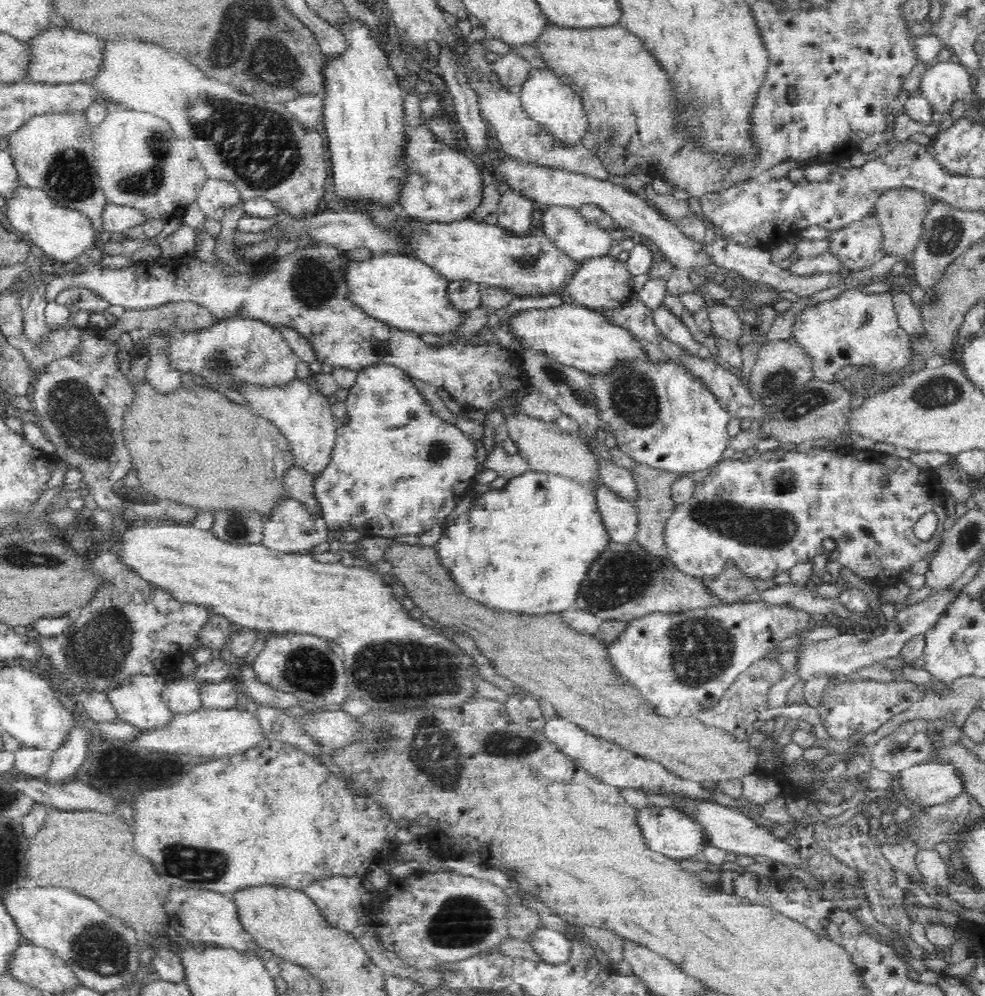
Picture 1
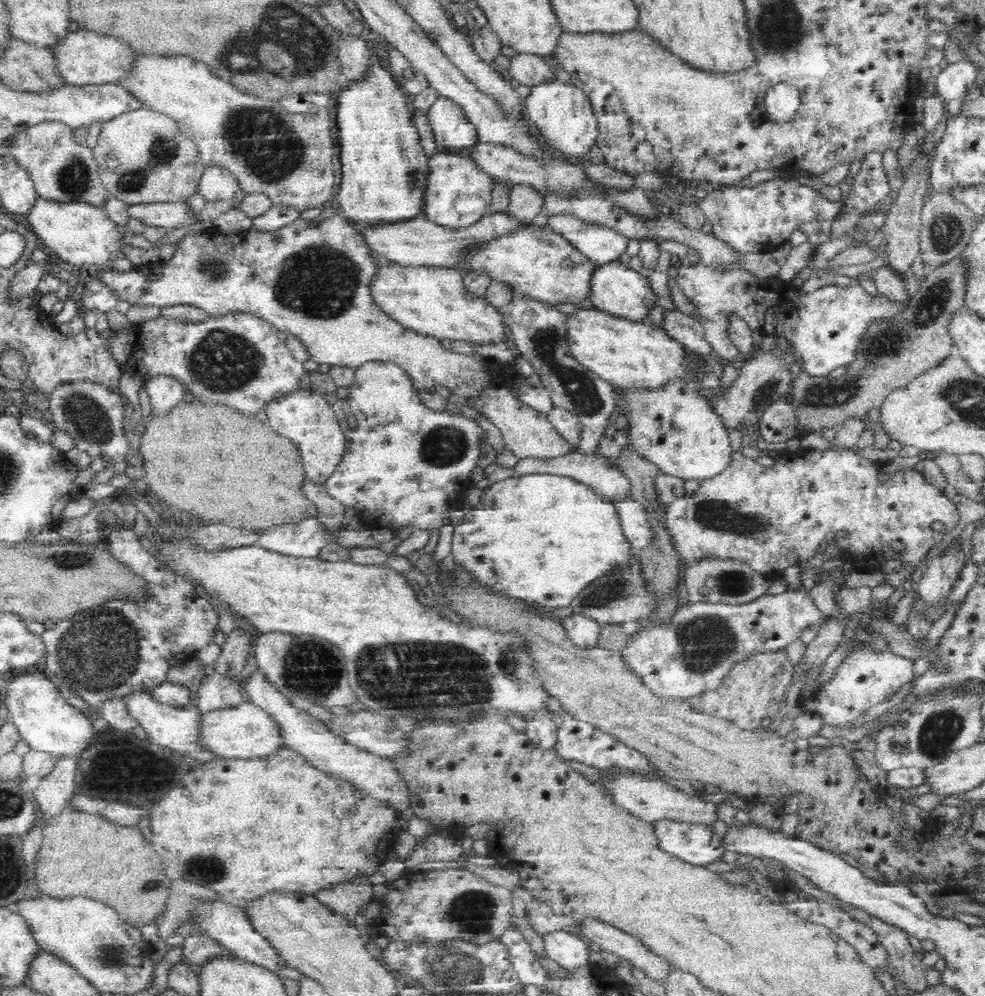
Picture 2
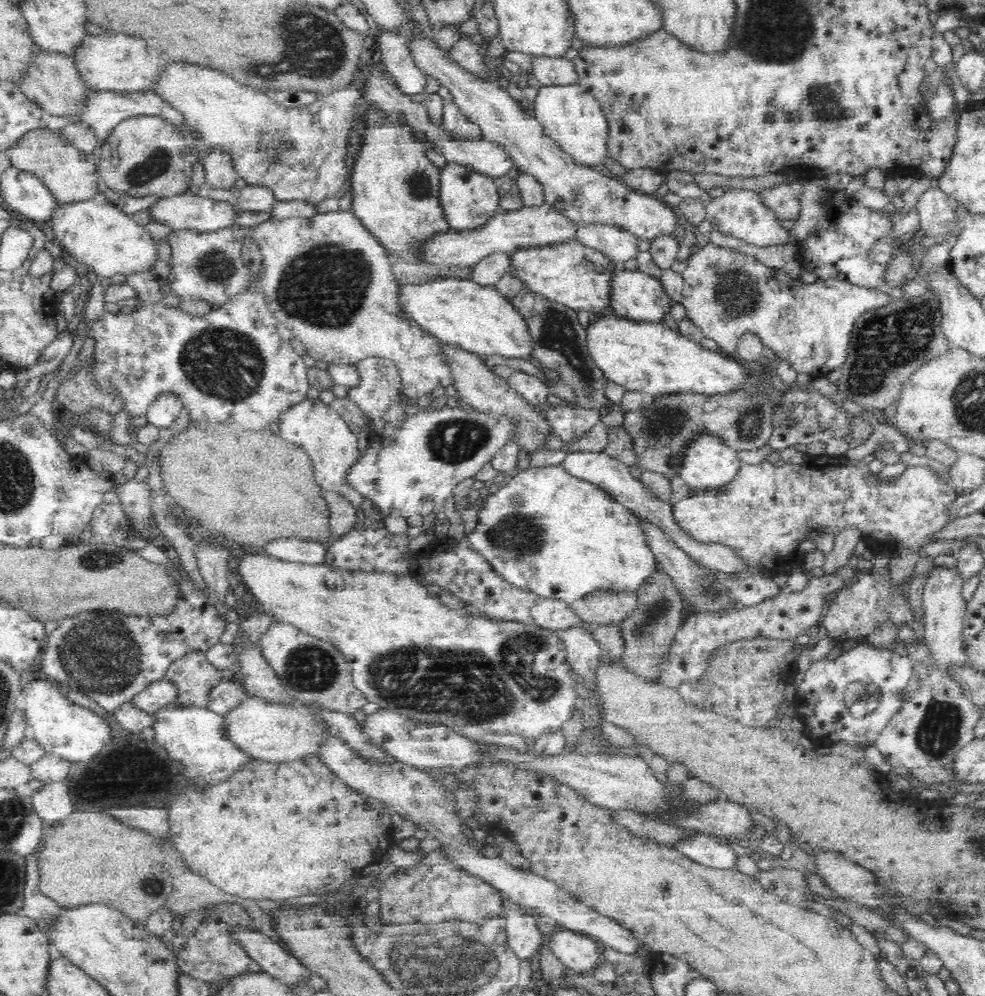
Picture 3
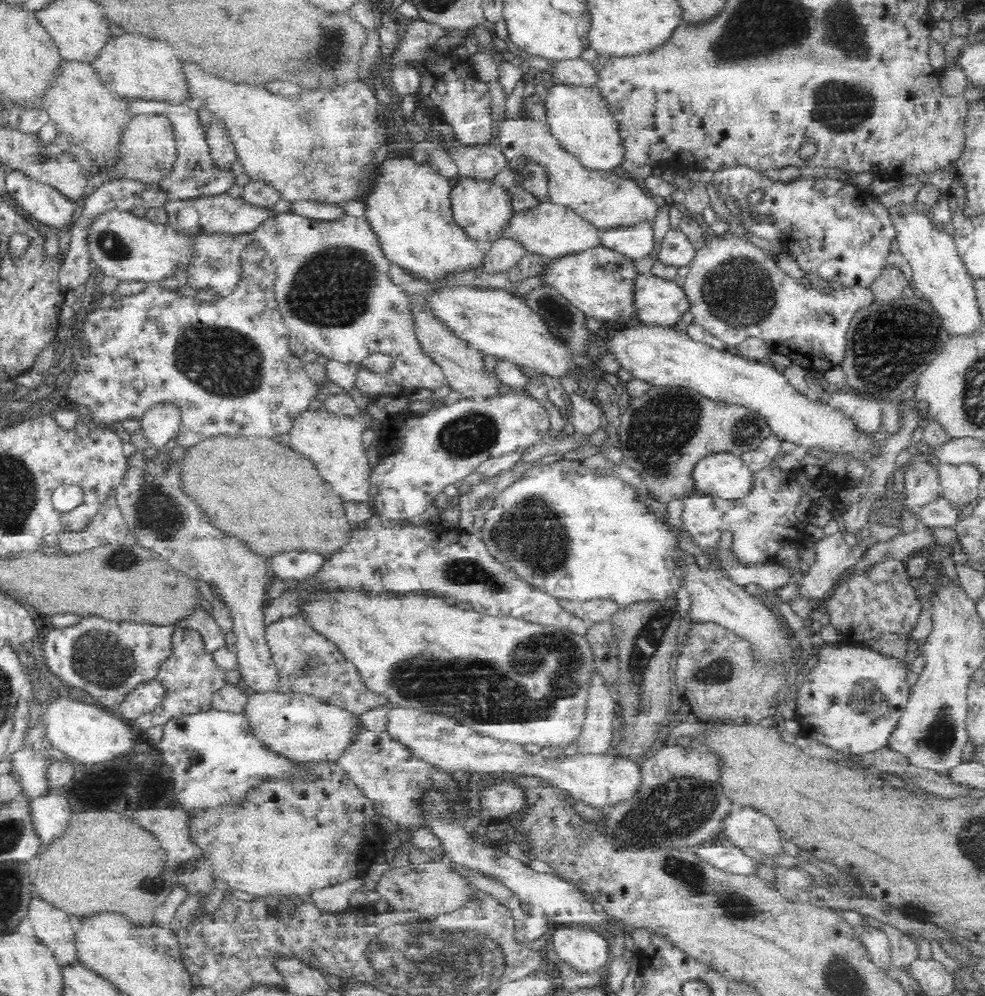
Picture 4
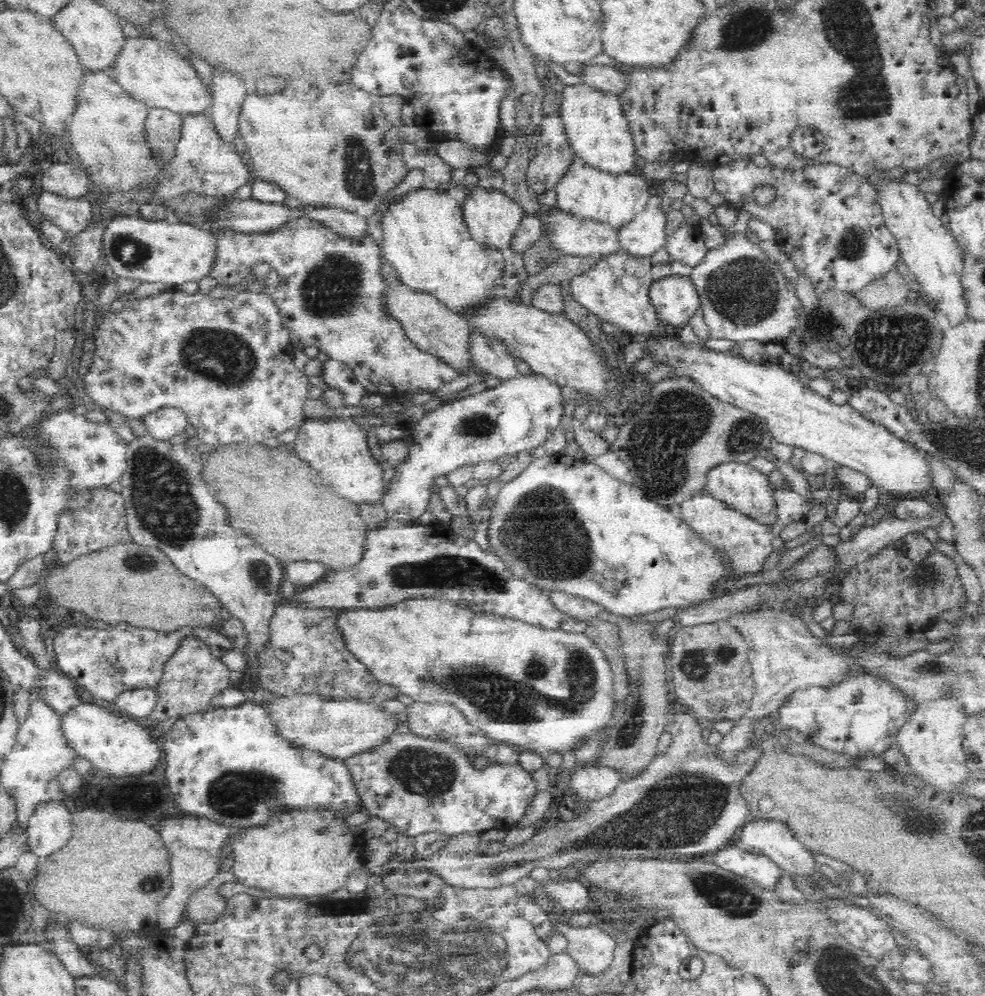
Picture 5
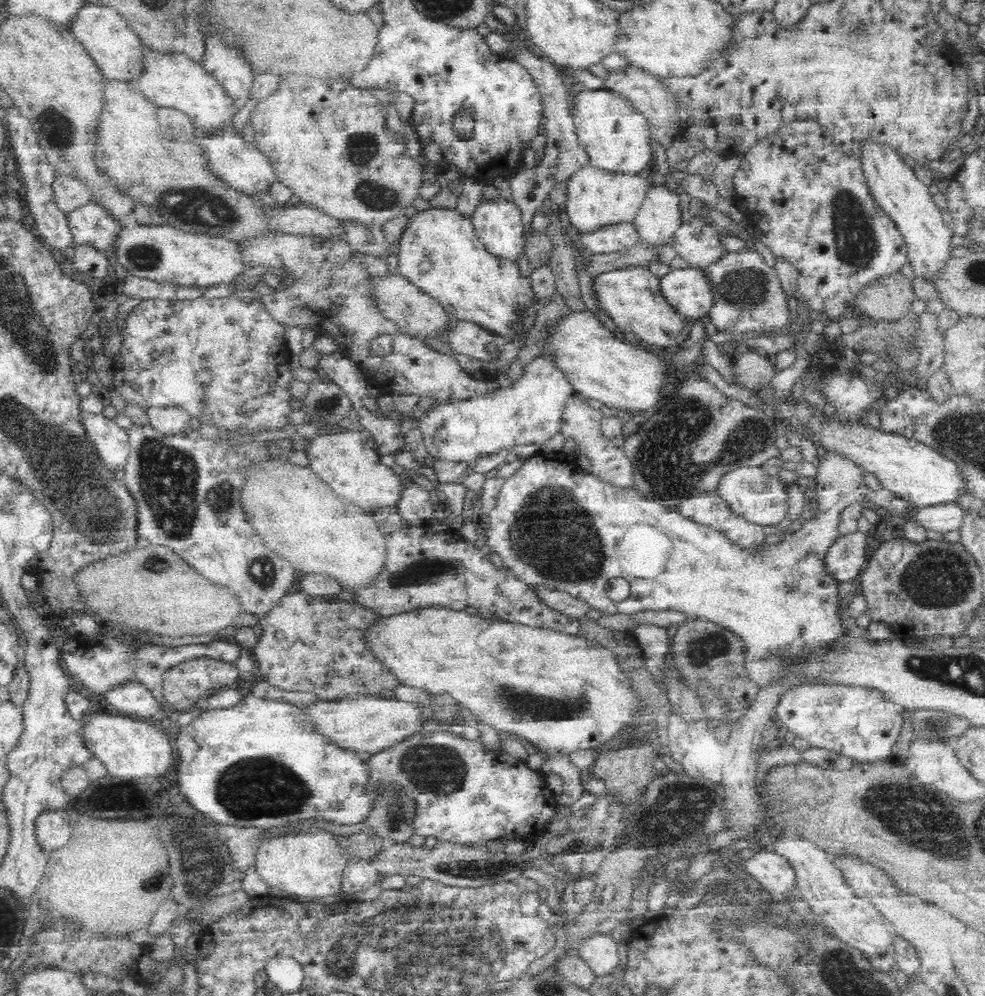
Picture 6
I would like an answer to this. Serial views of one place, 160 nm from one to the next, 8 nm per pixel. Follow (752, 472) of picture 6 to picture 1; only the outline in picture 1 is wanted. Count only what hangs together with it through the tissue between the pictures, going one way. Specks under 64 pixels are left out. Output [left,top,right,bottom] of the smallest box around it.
[592,360,732,475]

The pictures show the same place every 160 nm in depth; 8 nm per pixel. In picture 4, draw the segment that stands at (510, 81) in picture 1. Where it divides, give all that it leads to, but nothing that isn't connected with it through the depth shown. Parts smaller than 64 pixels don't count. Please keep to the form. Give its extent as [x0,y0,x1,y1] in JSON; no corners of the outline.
[548,58,600,87]

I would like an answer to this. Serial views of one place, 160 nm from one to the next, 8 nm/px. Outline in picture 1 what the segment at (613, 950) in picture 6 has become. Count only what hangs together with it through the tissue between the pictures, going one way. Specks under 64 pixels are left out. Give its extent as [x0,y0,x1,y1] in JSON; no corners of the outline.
[528,927,573,965]

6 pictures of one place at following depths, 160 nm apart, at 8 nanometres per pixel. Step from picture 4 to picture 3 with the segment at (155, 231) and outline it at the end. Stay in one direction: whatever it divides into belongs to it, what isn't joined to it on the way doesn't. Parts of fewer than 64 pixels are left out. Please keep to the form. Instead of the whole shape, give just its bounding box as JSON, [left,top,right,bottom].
[45,199,160,278]

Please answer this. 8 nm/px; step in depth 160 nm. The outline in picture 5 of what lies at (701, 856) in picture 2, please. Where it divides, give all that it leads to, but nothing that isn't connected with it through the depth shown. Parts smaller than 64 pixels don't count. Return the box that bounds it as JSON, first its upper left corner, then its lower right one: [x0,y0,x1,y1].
[712,845,785,891]

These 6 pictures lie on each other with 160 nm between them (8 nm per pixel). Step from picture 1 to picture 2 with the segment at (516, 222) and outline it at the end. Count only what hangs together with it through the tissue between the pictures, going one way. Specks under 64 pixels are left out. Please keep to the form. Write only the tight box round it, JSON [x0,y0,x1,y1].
[505,184,544,221]

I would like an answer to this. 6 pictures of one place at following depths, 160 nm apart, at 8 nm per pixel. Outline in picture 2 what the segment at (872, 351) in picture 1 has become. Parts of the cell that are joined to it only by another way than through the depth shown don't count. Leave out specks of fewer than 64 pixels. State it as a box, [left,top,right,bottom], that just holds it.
[676,261,905,377]

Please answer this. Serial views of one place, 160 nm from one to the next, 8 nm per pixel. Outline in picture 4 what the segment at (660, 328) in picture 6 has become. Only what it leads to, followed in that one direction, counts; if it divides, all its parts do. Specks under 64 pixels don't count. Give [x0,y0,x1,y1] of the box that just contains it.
[543,246,640,322]

